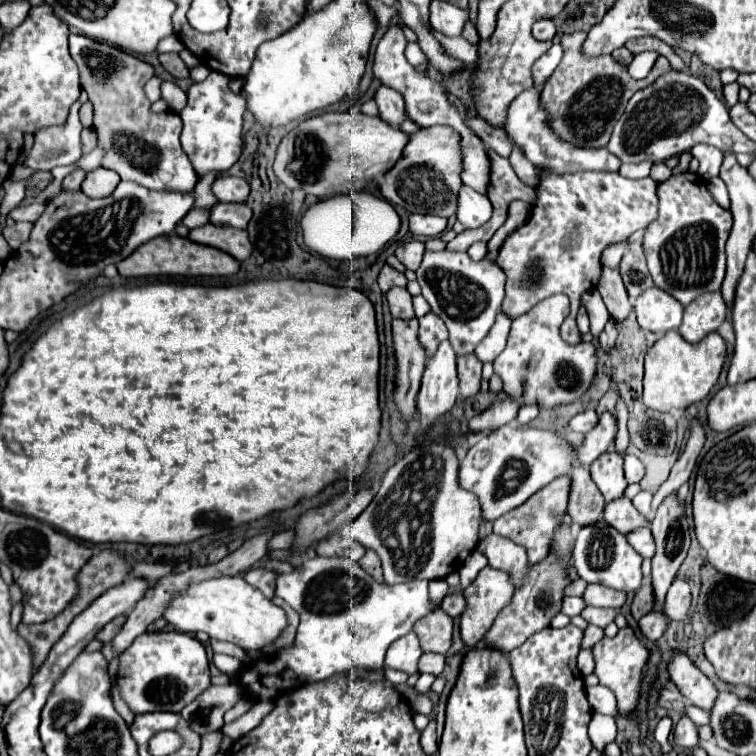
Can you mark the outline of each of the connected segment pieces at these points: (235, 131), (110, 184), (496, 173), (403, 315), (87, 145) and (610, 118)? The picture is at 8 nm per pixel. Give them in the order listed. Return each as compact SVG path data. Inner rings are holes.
M211 71L201 83L193 83L187 91L189 101L179 113L183 127L189 127L189 157L197 157L197 175L203 179L207 173L227 171L241 155L241 129L245 115L245 99L229 89L229 77Z
M97 167L93 171L87 173L85 181L81 183L81 191L89 197L107 197L115 191L117 183L119 183L119 175L111 169L103 169L103 167Z
M489 151L489 155L493 157L493 169L491 169L491 185L487 189L487 197L493 205L493 215L491 219L475 229L475 231L463 231L461 235L457 235L445 249L447 251L467 251L473 243L477 241L489 241L495 231L505 223L507 219L507 205L513 199L521 199L527 205L531 205L535 201L535 189L527 187L525 183L519 181L519 177L515 175L509 159L497 155L495 151Z
M393 287L387 295L387 301L389 301L389 309L391 309L393 319L413 319L415 317L413 301L411 301L411 295L407 293L407 289Z
M84 128L81 133L82 150L86 153L90 152L97 146L97 135L94 130Z
M571 33L561 37L563 59L545 83L541 93L541 105L549 115L549 127L557 133L559 139L565 139L577 147L605 147L609 143L615 121L621 117L631 95L647 85L651 85L657 75L663 75L671 69L669 61L659 55L647 79L633 79L627 73L627 67L621 67L611 55L587 57L581 55L581 45L587 33Z

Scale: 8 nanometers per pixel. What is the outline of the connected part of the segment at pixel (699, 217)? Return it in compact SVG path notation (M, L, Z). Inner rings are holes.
M691 171L671 175L659 183L657 197L659 215L649 223L643 237L649 273L657 287L673 295L681 305L689 305L695 297L721 289L725 277L725 241L733 219L707 191L707 183Z

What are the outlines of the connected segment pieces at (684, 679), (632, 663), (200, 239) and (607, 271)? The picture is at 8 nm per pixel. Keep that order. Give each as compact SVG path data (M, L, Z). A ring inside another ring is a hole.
M675 651L673 659L669 661L667 671L669 671L671 681L677 685L681 695L691 705L697 705L705 711L709 711L709 707L713 707L715 697L717 697L715 685L693 665L693 661L685 653Z
M631 627L619 629L615 637L603 637L599 643L591 647L593 657L595 657L595 675L599 677L599 683L611 689L617 697L617 707L621 715L629 715L639 699L639 685L643 677L643 667L647 661L647 649L645 645L637 639L635 631Z
M213 223L191 229L189 239L195 243L201 243L201 245L217 247L217 249L233 255L237 261L245 261L253 251L251 241L247 237L247 231L231 229L231 227L219 227Z
M603 267L601 279L599 279L599 285L597 285L597 291L601 293L603 303L607 305L609 313L617 321L623 321L631 313L633 307L631 307L631 303L627 299L627 291L625 291L625 285L623 285L621 275L619 275L617 269Z

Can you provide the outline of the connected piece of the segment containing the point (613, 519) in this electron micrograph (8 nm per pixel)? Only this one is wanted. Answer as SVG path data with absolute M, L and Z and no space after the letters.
M627 497L609 501L605 507L605 513L603 513L603 519L605 519L605 523L609 523L613 529L621 531L623 535L649 525L645 521L645 517L641 517L641 513L637 513L631 499L627 499Z

